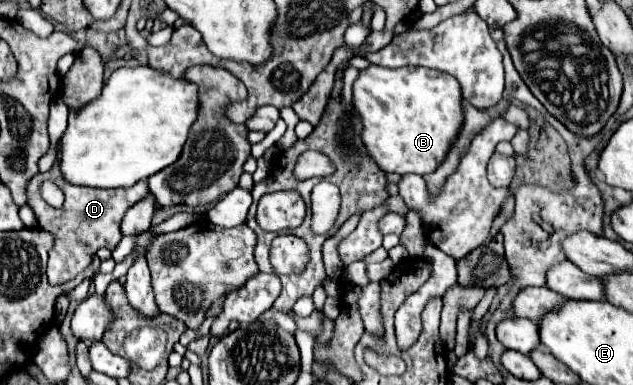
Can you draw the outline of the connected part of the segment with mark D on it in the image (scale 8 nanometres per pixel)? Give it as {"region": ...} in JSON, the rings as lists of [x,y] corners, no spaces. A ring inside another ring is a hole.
{"region":[[[56,165],[48,173],[38,173],[30,179],[26,187],[28,195],[28,205],[32,207],[40,229],[50,233],[54,237],[54,247],[50,249],[50,259],[48,259],[48,281],[52,285],[60,285],[76,277],[80,271],[84,271],[90,263],[90,255],[96,253],[100,247],[108,247],[114,251],[114,247],[122,239],[120,231],[120,221],[126,213],[128,207],[132,207],[136,201],[140,201],[144,195],[148,195],[148,183],[140,181],[128,189],[84,189],[76,185],[68,185],[66,181],[60,181],[60,171]],[[42,181],[54,181],[66,195],[66,201],[60,209],[50,207],[42,197],[40,197],[40,183]]]}

